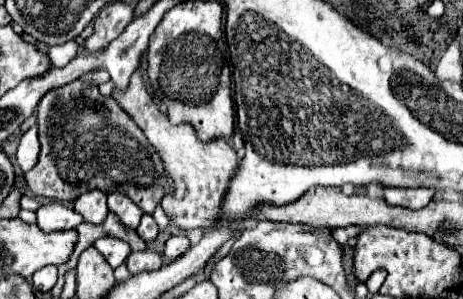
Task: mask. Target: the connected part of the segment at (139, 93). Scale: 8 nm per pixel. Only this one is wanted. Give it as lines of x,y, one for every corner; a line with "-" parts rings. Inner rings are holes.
141,65
131,75
129,87
127,89
115,87
113,97
133,117
133,121
145,133
149,143
159,151
165,171
171,175
173,193
161,201
161,207
167,213
167,217
179,229
197,229
213,225
215,219
219,217
219,205
223,201
227,183
237,169
239,159
235,151
227,145
223,137
217,137
213,141
201,141
191,123
171,125
165,109
161,107
161,101
147,89
141,77

